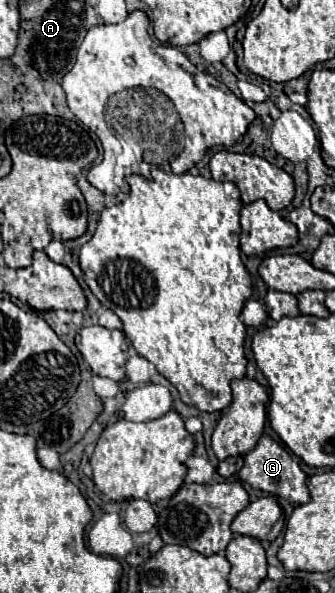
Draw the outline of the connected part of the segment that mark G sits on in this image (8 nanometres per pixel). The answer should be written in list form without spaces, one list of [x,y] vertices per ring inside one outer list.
[[[261,436],[257,446],[243,456],[243,468],[239,470],[239,480],[251,484],[257,490],[269,492],[273,496],[285,498],[293,504],[307,504],[309,502],[309,490],[307,490],[306,474],[301,470],[298,460],[289,454],[281,444],[277,444],[273,438],[269,436]]]

